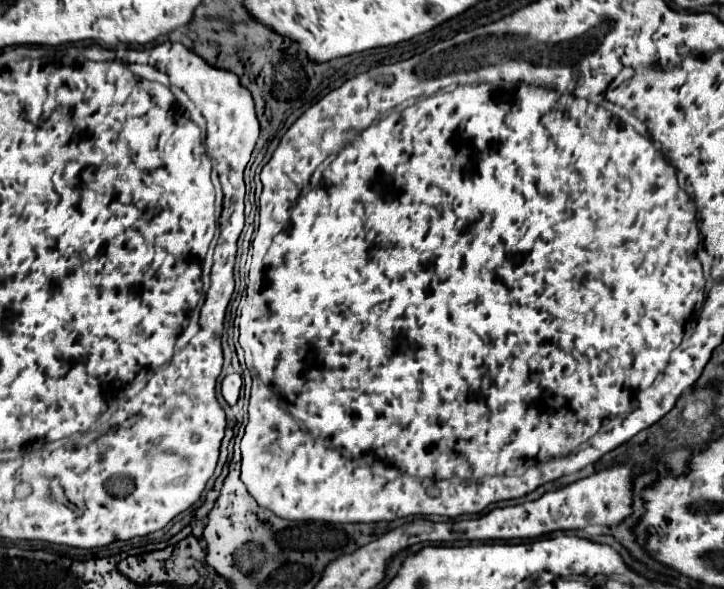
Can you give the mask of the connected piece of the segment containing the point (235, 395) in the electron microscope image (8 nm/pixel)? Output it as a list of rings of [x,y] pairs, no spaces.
[[[231,373],[231,375],[227,375],[225,379],[223,379],[223,397],[225,397],[225,401],[233,407],[235,403],[237,403],[237,399],[239,399],[239,391],[241,391],[241,385],[243,385],[243,379],[241,379],[241,375],[239,373]]]

